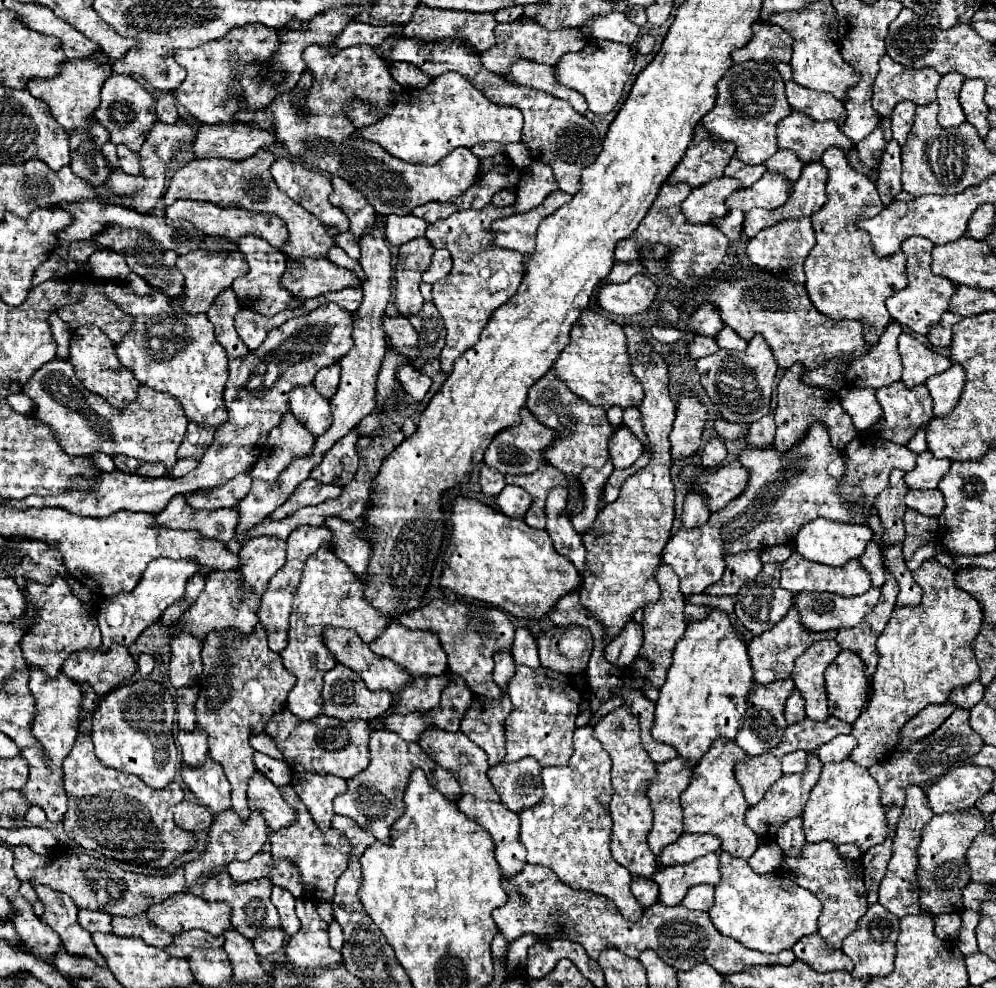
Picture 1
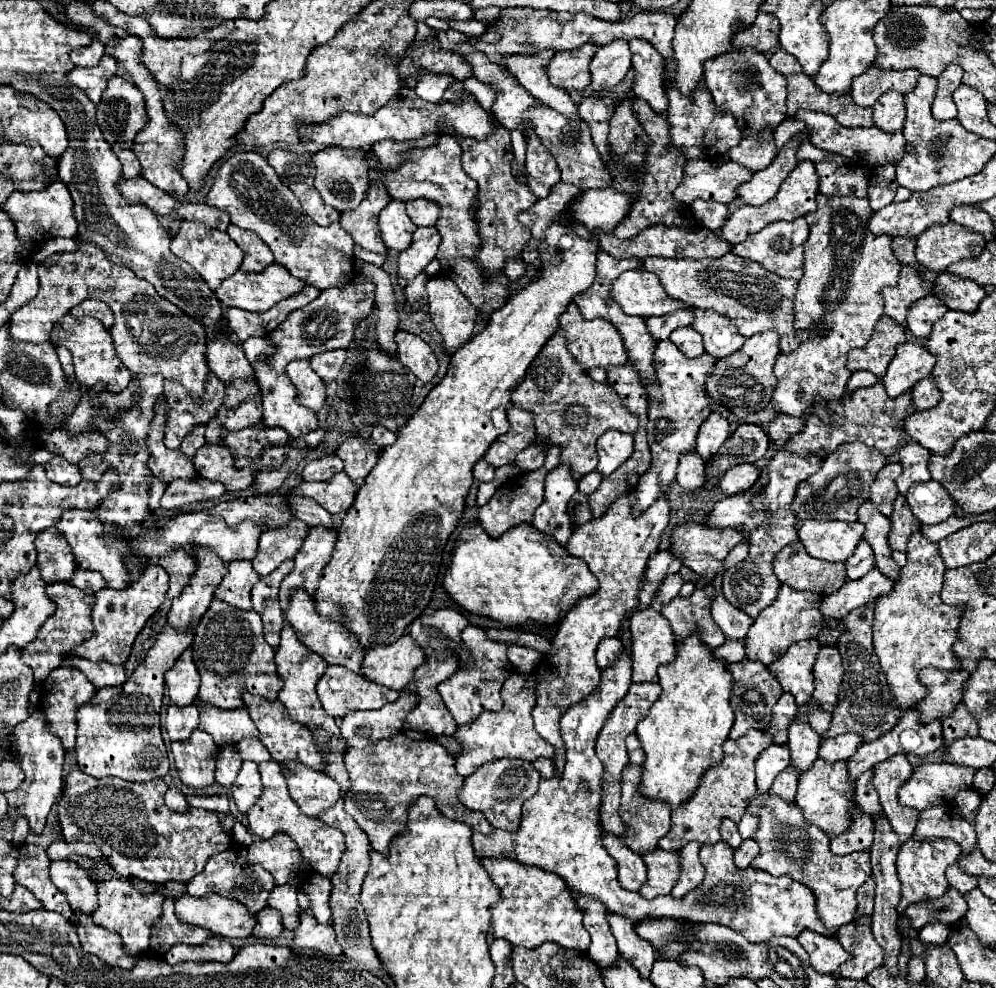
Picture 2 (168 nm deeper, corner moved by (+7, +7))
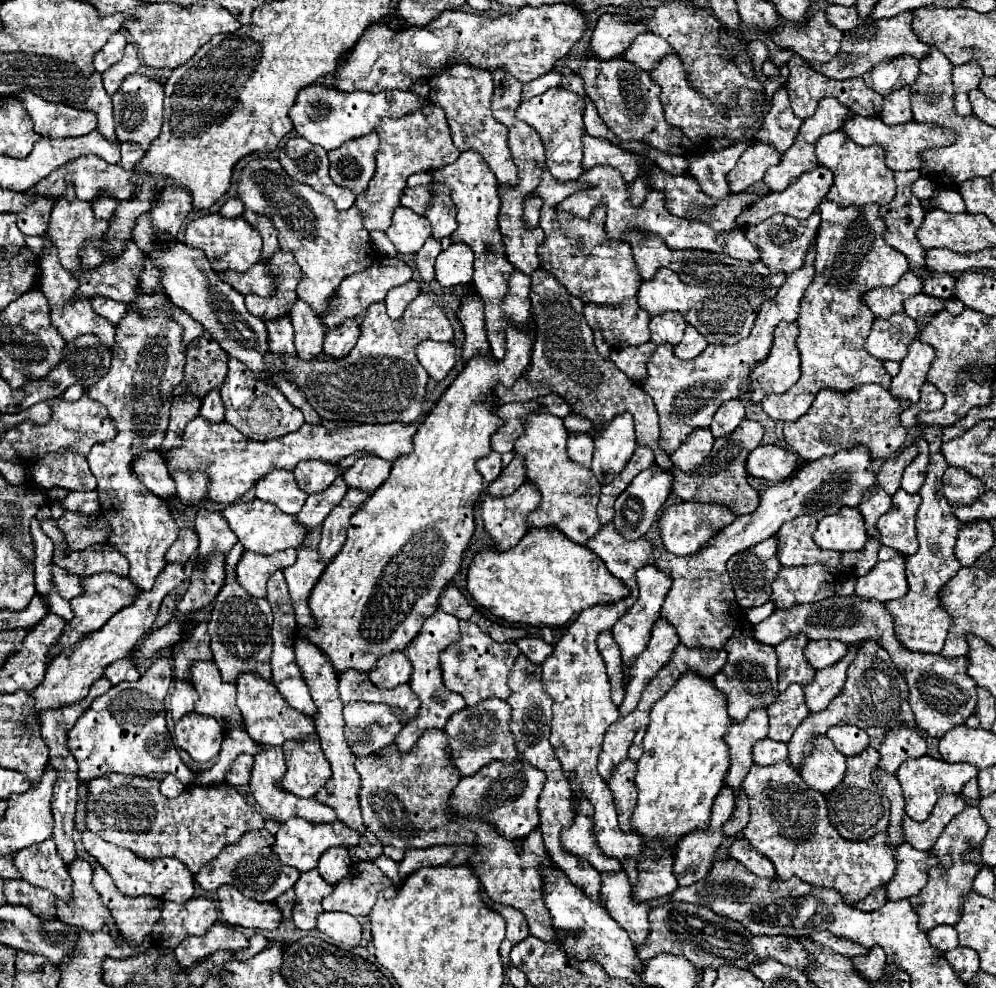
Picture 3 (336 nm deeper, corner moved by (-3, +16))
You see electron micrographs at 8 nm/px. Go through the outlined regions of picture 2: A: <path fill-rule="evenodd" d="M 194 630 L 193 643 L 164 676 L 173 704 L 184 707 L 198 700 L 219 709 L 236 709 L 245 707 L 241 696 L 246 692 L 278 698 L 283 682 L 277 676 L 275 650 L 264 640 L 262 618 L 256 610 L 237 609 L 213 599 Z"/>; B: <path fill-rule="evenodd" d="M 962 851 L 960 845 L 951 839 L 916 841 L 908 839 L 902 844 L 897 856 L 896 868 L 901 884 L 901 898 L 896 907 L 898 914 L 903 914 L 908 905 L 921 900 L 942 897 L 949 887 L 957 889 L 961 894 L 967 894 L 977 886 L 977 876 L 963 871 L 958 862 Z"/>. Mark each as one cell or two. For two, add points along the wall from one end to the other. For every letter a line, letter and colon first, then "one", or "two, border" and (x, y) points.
A: two, border (191, 646), (192, 659), (200, 677), (196, 694), (197, 699)
B: two, border (957, 861), (944, 872), (949, 885)

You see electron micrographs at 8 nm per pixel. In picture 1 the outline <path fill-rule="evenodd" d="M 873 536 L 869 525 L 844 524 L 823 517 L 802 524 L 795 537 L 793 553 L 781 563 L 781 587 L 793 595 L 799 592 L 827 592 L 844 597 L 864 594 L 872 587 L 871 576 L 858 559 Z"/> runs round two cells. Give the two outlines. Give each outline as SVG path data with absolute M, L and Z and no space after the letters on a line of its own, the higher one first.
M819 517L801 525L793 547L794 551L799 552L807 560L839 567L849 560L859 559L865 553L867 544L873 539L873 536L869 525L844 524Z
M793 551L789 558L783 564L781 563L780 584L782 588L793 592L793 595L799 592L827 592L844 597L864 594L868 588L872 587L871 576L866 568L862 568L858 559L852 559L843 566L834 567L807 560L797 551Z

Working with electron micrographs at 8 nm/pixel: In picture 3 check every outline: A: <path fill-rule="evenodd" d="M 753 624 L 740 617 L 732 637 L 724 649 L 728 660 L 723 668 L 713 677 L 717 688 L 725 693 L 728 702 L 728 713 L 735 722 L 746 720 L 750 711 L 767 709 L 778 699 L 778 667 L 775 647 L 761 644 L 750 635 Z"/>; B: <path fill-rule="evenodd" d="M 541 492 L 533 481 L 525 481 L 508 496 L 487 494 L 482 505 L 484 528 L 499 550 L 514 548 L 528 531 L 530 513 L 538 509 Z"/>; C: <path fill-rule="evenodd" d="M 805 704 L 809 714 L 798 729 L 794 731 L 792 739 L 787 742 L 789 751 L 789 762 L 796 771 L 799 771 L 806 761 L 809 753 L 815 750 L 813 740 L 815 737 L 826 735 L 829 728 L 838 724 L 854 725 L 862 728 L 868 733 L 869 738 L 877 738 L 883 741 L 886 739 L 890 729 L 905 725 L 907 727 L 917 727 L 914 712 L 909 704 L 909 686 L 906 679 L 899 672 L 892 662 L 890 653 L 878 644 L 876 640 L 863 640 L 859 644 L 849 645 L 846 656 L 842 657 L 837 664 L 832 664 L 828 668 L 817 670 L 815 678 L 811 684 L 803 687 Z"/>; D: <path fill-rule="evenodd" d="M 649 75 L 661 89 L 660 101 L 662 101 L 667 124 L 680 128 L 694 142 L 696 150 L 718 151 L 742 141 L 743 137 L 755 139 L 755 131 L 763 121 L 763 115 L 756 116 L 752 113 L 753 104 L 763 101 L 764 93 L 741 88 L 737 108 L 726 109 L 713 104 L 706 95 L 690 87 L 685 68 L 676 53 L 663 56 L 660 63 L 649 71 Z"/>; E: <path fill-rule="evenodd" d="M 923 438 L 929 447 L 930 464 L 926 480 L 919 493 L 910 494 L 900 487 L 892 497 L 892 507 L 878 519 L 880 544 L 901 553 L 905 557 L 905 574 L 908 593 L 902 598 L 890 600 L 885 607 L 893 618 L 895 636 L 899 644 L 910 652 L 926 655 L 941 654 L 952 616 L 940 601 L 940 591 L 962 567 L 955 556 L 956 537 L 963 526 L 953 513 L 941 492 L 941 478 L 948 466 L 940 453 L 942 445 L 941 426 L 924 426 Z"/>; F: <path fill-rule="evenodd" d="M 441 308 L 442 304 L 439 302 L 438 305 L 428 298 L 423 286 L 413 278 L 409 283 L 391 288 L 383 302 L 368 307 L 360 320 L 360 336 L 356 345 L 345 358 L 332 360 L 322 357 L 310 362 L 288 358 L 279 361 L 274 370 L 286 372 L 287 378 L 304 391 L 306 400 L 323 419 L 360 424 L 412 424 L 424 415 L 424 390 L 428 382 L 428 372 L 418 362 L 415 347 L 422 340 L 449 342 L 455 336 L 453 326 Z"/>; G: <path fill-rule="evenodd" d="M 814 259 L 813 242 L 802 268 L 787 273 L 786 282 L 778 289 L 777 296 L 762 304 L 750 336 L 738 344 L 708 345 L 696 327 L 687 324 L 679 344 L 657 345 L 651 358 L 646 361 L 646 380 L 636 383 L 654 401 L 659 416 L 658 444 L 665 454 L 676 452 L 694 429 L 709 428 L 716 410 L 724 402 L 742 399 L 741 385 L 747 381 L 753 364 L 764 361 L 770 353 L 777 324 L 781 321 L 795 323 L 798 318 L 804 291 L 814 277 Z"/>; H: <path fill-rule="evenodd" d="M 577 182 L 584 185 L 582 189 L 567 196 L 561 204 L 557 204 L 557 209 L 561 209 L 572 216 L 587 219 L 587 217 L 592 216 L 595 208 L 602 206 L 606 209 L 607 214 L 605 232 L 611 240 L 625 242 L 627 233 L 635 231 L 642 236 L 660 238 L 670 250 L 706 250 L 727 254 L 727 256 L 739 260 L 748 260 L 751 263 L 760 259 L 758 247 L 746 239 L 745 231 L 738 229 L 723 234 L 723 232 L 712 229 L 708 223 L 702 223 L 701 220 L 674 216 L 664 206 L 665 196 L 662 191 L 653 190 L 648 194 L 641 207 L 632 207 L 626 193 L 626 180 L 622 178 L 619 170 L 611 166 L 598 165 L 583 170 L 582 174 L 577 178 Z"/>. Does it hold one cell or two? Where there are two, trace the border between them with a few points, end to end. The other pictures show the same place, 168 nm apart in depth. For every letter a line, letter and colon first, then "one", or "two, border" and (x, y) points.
A: one
B: one
C: two, border (856, 646), (856, 654), (846, 668), (846, 677), (840, 691), (824, 709), (811, 713)
D: one
E: two, border (919, 493), (920, 503), (914, 518), (914, 531), (918, 547), (915, 552), (905, 557)
F: two, border (423, 291), (405, 308), (399, 319), (394, 319), (386, 312), (383, 300)
G: two, border (674, 345), (673, 352), (682, 359), (697, 355), (709, 345)
H: one

